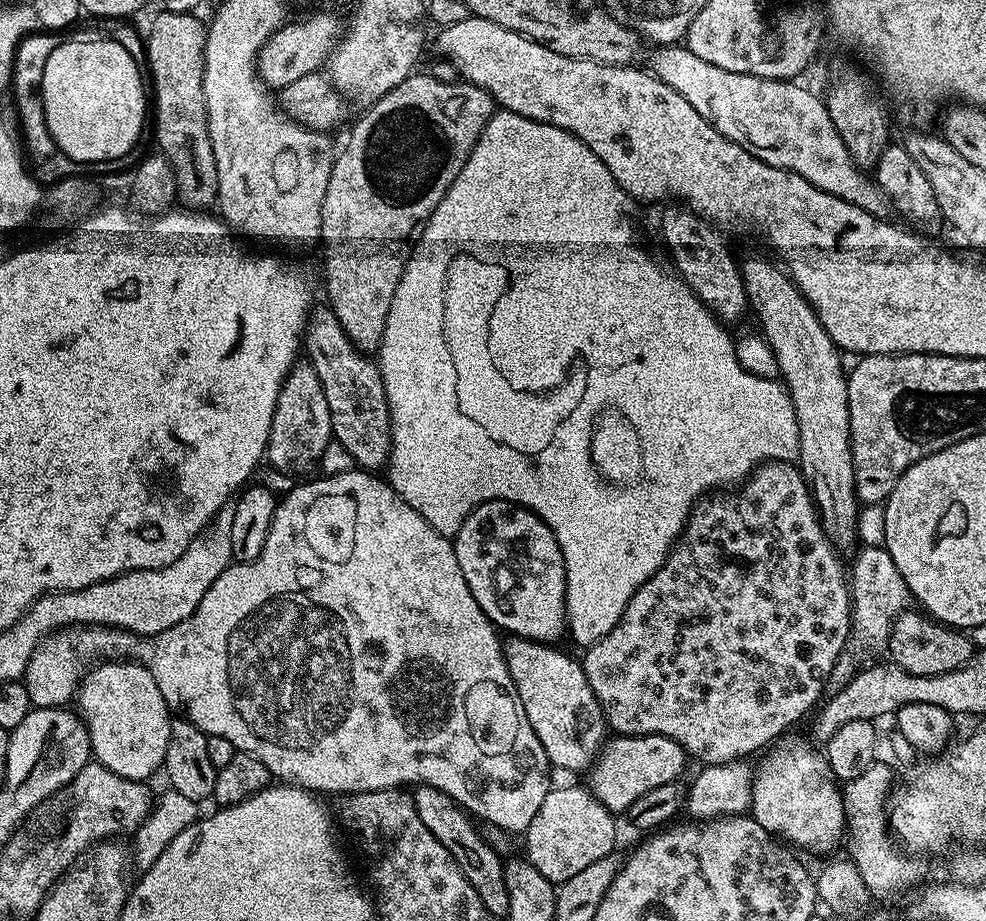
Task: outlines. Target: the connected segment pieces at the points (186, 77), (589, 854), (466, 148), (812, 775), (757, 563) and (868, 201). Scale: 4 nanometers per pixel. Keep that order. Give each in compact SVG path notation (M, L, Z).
M160 10L160 13L152 20L152 25L148 28L148 68L152 71L152 80L150 76L150 88L156 91L156 100L154 96L154 112L156 108L156 144L159 155L164 156L170 162L174 170L176 179L176 195L179 203L188 210L208 210L208 208L217 203L218 200L218 170L214 162L214 146L210 146L210 130L208 129L208 115L206 114L206 102L204 101L204 43L208 37L208 29L205 21L199 20L199 15L190 12L170 12Z
M553 787L524 833L525 857L544 878L559 886L599 858L613 853L616 842L614 820L613 813L587 787Z
M413 74L402 82L398 82L398 86L394 86L394 90L390 90L382 98L367 105L365 112L368 113L353 126L352 133L349 134L348 141L344 144L344 149L341 152L339 149L335 153L330 170L330 182L326 186L326 198L322 202L320 240L322 245L324 244L324 284L328 287L329 298L332 299L331 315L336 316L338 322L342 322L342 330L346 330L350 342L354 342L354 346L360 351L372 354L379 349L382 334L386 330L386 314L390 314L390 302L394 302L394 290L398 290L398 282L402 278L412 248L420 241L420 235L430 214L434 214L438 202L442 202L442 198L446 194L446 190L450 190L454 178L458 178L462 166L466 166L466 158L470 158L482 130L490 122L493 111L493 98L485 88L479 88L476 84L467 82L455 84L438 82L438 78L427 74L421 74L421 76Z
M792 744L774 753L765 762L764 769L755 773L750 815L781 841L797 844L792 845L797 849L828 848L835 840L846 836L841 785L830 770L827 759L808 760L808 748L804 744Z
M769 462L759 465L747 480L737 496L732 494L709 494L696 502L688 515L683 539L673 548L663 566L647 580L630 598L622 618L603 636L591 645L582 656L584 673L590 682L590 690L598 698L604 711L604 719L613 733L621 736L665 736L674 738L689 757L701 760L701 765L729 764L731 760L744 760L751 752L767 746L776 740L791 724L796 724L808 711L821 703L828 687L830 670L834 670L838 654L848 637L850 627L850 580L846 568L840 565L837 549L820 523L820 513L812 498L808 481L799 467L792 462Z
M679 43L665 44L651 49L652 65L650 71L670 90L678 90L718 134L730 138L730 142L738 142L754 158L766 162L775 168L785 168L818 186L818 190L826 190L826 194L834 194L862 210L866 210L874 218L888 220L893 215L894 209L890 198L876 185L875 179L868 180L865 173L856 165L854 158L850 158L850 150L846 150L846 142L838 138L838 130L834 130L834 122L830 122L828 107L824 105L823 99L815 96L808 88L803 88L795 79L771 80L764 77L752 77L750 74L731 73L722 70L719 66L702 61L697 54L692 53L687 46Z

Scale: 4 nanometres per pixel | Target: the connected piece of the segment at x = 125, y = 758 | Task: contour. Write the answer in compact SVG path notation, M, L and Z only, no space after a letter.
M129 659L97 663L84 673L74 704L88 727L95 763L106 765L122 778L141 782L161 771L173 717L146 666Z

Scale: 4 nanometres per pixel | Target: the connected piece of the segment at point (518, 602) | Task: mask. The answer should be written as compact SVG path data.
M488 500L485 504L480 504L469 512L468 517L462 522L454 537L454 547L458 566L462 566L462 574L466 578L466 586L470 586L470 594L482 606L482 610L488 616L488 619L496 625L497 629L513 636L525 636L527 640L538 640L542 644L552 644L561 635L566 632L566 566L564 565L564 555L560 549L560 544L556 540L556 535L538 518L529 508L522 508L518 504L512 504L509 500Z

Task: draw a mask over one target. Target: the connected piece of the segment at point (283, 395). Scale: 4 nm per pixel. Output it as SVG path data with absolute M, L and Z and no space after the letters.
M298 362L290 370L290 374L284 380L284 385L278 396L274 418L270 426L270 438L266 453L267 463L272 463L280 472L288 476L300 476L308 472L324 456L328 443L333 443L334 437L330 426L330 406L326 406L326 393L322 390L322 382L318 382L318 370L307 362Z

